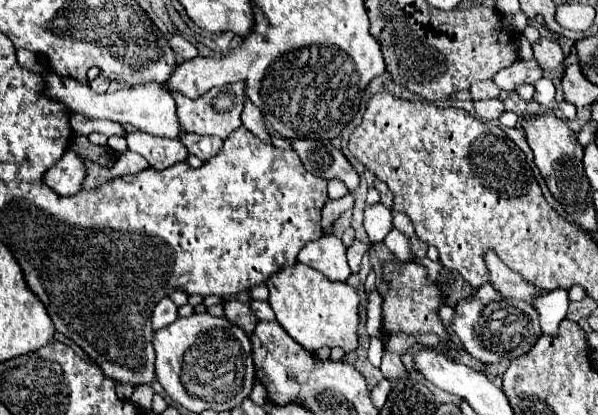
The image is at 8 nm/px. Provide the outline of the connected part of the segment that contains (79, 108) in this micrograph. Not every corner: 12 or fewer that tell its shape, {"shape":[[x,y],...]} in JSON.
{"shape":[[43,71],[43,91],[73,113],[179,139],[165,85],[93,93]]}

